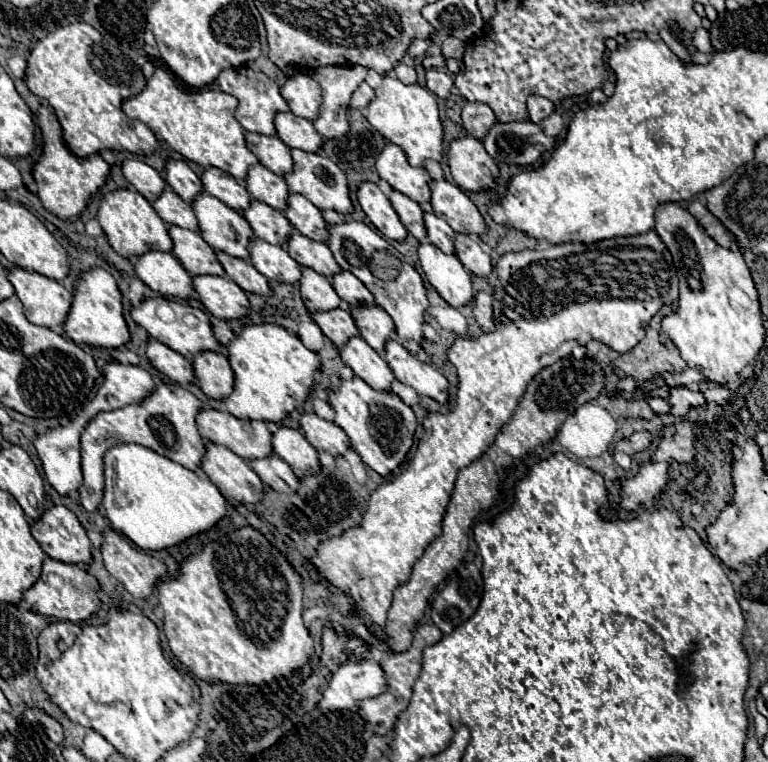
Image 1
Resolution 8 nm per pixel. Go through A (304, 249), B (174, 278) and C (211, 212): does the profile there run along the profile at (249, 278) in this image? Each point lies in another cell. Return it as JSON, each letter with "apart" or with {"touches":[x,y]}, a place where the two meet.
{"A":"apart","B":"apart","C":{"touches":[231,255]}}

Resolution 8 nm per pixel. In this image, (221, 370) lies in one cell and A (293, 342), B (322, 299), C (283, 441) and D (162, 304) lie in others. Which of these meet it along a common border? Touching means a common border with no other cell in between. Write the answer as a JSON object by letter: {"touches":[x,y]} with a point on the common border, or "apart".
{"A":{"touches":[233,378]},"B":"apart","C":"apart","D":{"touches":[204,350]}}

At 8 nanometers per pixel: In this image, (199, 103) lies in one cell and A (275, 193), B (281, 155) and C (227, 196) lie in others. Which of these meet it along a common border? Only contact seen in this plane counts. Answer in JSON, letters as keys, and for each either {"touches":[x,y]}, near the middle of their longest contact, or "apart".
{"A":{"touches":[247,171]},"B":{"touches":[249,148]},"C":{"touches":[225,172]}}

